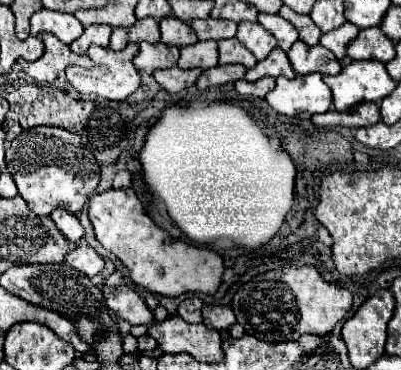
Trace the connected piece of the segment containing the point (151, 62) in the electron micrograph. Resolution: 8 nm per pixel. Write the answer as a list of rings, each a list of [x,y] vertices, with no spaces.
[[[139,44],[139,52],[133,60],[135,68],[145,66],[145,72],[153,72],[157,68],[173,68],[177,66],[179,60],[179,48],[177,46],[167,46],[167,44]]]

